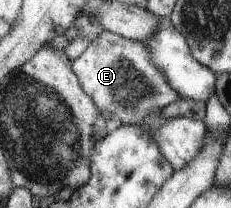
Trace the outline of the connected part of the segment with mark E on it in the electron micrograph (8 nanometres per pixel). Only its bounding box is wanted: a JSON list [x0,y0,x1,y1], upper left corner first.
[73,31,181,131]

